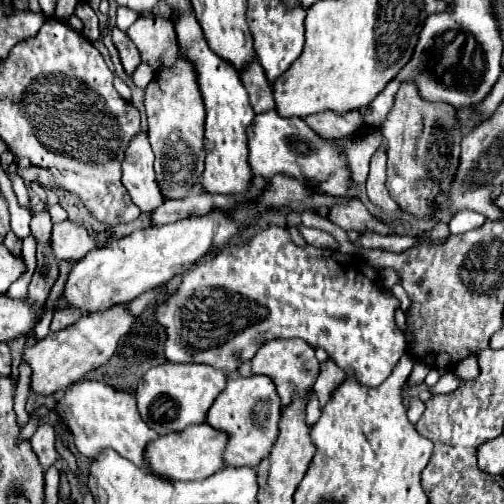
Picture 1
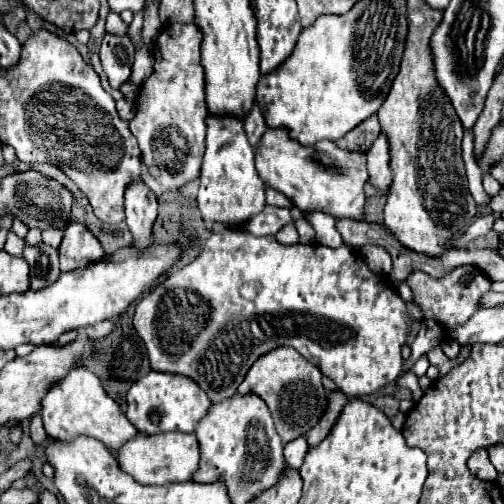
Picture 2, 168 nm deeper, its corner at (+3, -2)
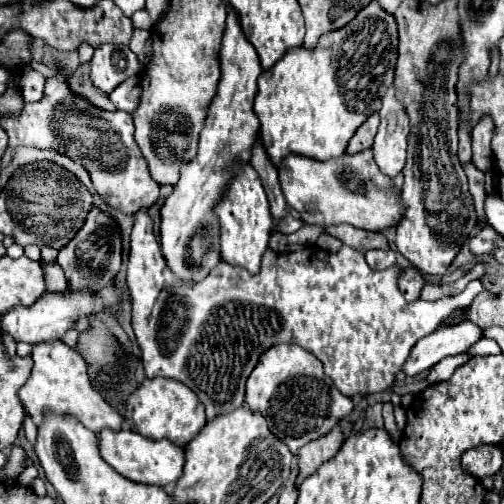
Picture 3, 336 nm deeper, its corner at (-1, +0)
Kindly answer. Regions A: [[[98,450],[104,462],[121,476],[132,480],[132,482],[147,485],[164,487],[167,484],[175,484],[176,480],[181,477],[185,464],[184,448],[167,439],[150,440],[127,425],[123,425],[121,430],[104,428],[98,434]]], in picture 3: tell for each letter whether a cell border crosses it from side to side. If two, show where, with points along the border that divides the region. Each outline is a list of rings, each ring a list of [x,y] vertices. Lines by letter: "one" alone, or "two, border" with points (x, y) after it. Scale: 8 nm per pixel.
A: one

